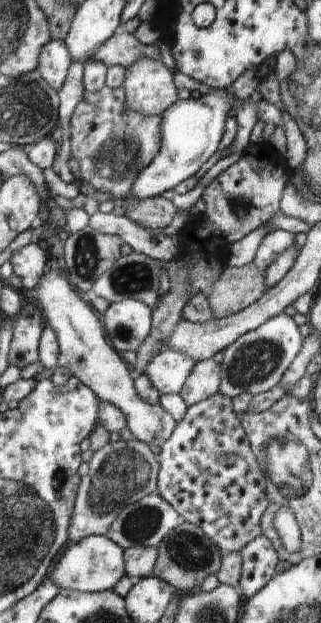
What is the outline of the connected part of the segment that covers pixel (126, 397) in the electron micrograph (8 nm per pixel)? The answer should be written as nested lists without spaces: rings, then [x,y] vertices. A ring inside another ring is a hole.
[[[45,271],[34,288],[37,291],[34,293],[34,298],[38,302],[36,306],[40,312],[44,312],[48,327],[56,334],[60,350],[58,365],[70,369],[72,376],[78,377],[83,385],[94,390],[96,396],[104,400],[104,403],[116,406],[124,414],[126,427],[130,429],[135,439],[162,447],[162,444],[171,439],[178,426],[176,418],[159,403],[148,404],[139,396],[138,390],[134,390],[128,366],[106,342],[107,335],[104,334],[104,328],[96,318],[94,310],[88,304],[84,304],[84,300],[80,300],[80,296],[70,288],[68,280],[56,274],[58,271]]]

